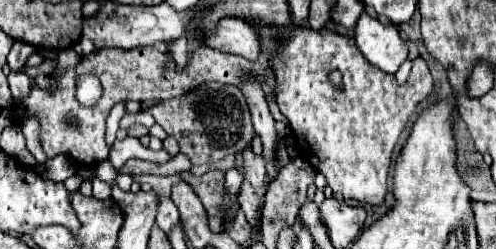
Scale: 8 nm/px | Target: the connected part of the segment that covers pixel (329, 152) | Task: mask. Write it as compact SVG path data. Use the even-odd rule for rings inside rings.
M305 27L303 31L295 31L295 37L289 35L289 41L283 43L283 47L277 51L277 55L275 55L275 71L277 71L277 83L279 83L277 105L279 105L281 113L287 117L287 121L289 121L289 125L291 125L295 137L297 137L299 149L301 149L301 153L307 157L307 161L309 161L317 171L321 171L321 173L327 177L329 187L331 187L335 193L343 195L345 201L359 201L359 203L369 203L369 205L383 205L383 203L385 203L385 193L387 193L387 173L389 173L389 165L391 165L391 157L393 157L393 147L397 145L399 135L405 131L405 127L407 127L407 123L409 123L409 117L415 113L415 109L419 107L419 103L421 103L425 97L429 97L431 91L433 91L433 79L431 79L431 73L429 73L429 69L427 69L427 63L425 63L421 57L417 57L417 59L413 61L413 69L411 69L411 73L409 73L409 77L407 77L407 83L405 83L405 85L399 85L397 79L395 79L395 75L389 75L389 73L377 69L375 65L371 65L371 63L361 55L361 51L357 49L353 37L349 37L349 35L339 35L339 33L333 33L333 31L327 31L327 29L313 31L313 29ZM333 69L339 69L341 75L343 75L343 91L333 89L331 83L327 81L327 73L333 71Z

